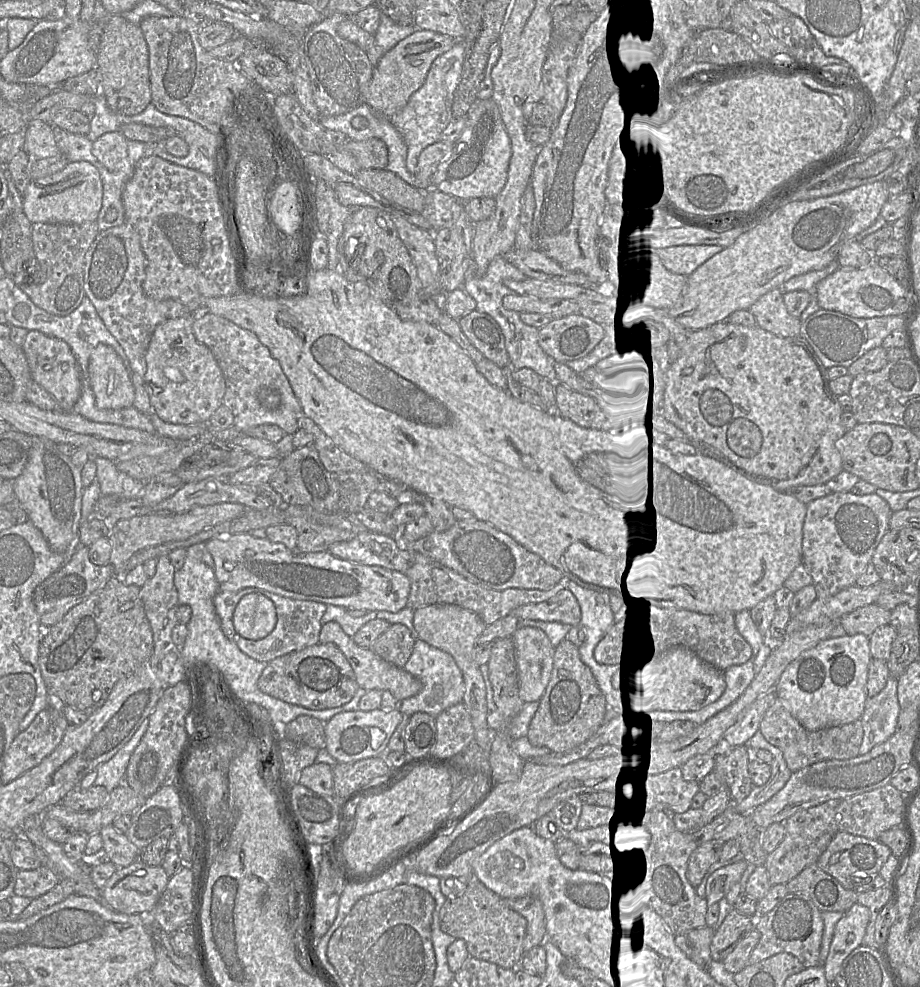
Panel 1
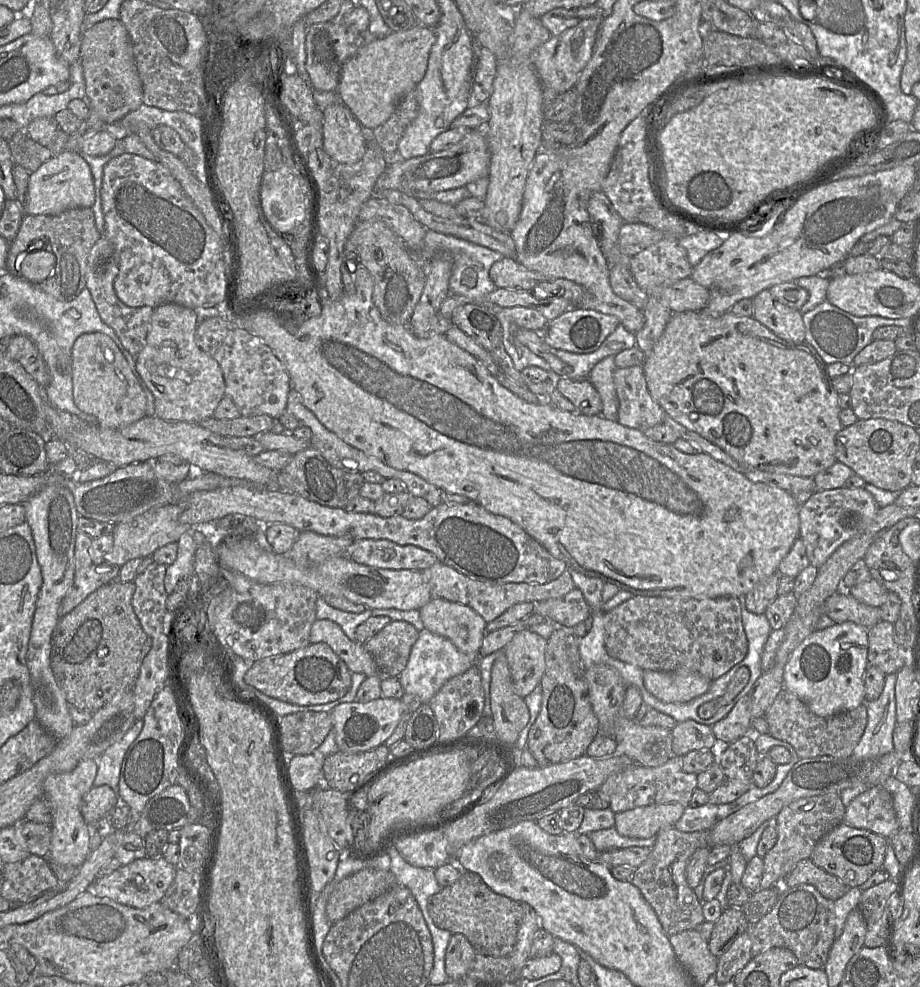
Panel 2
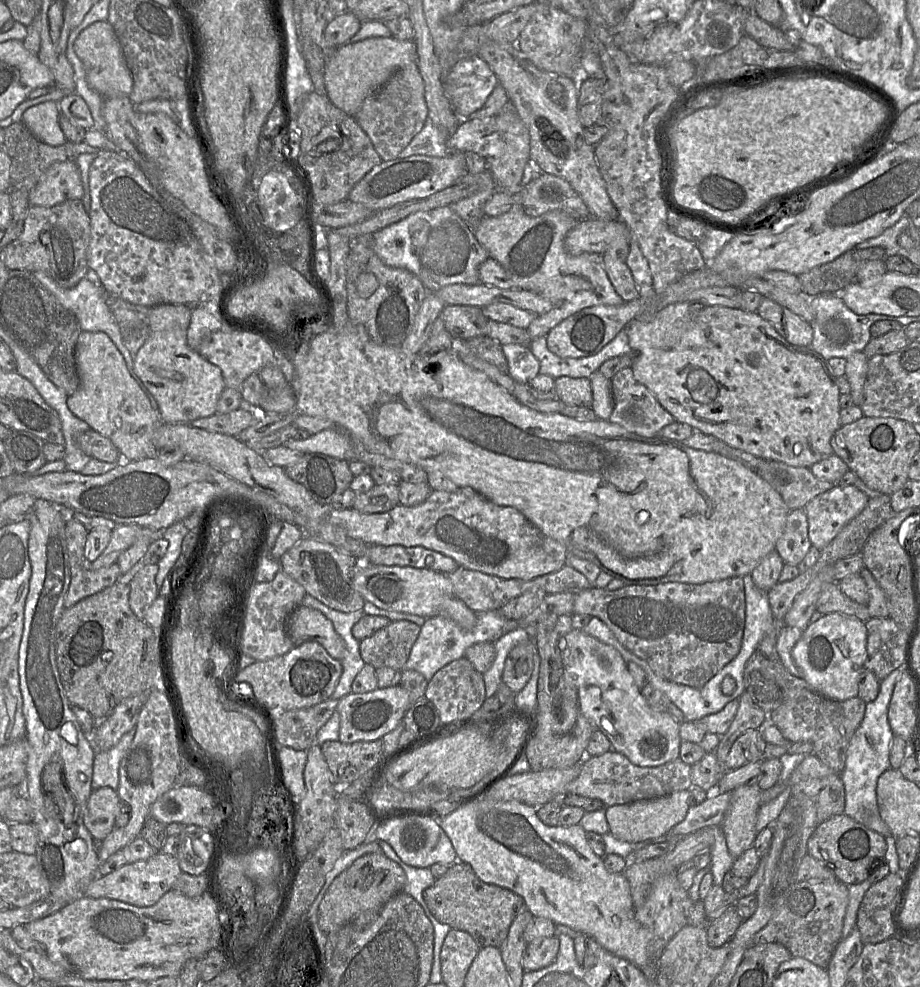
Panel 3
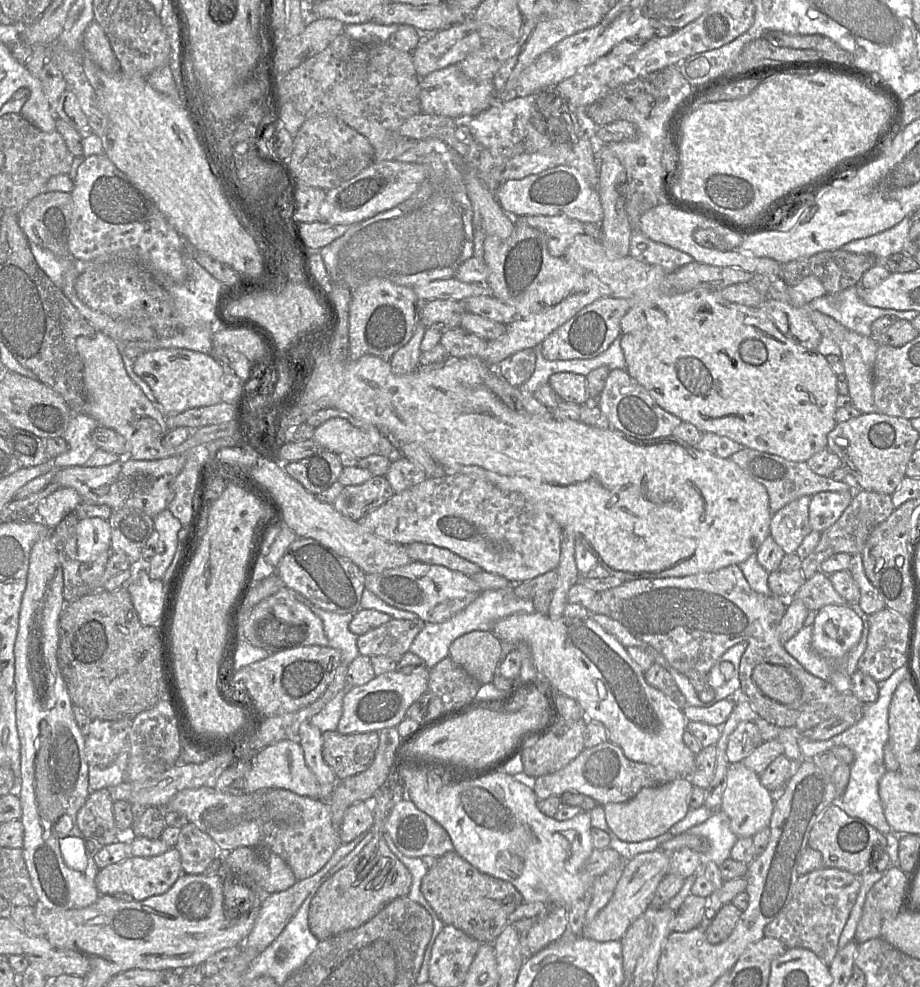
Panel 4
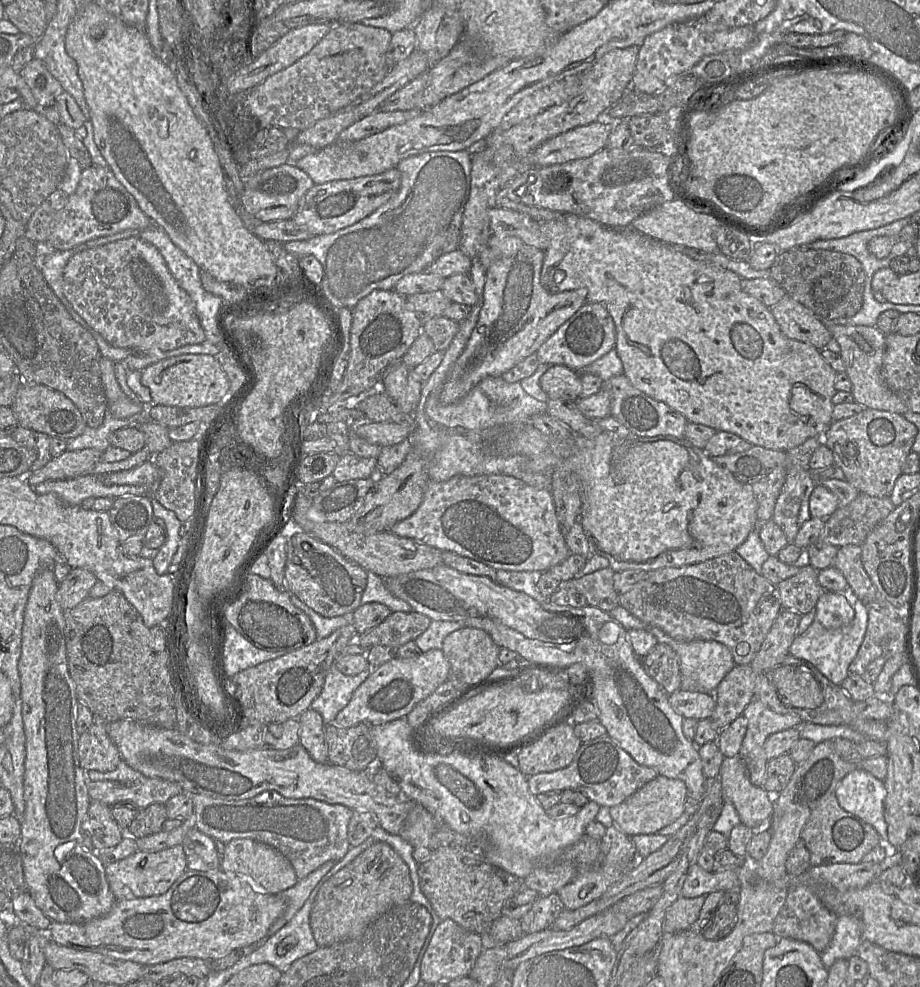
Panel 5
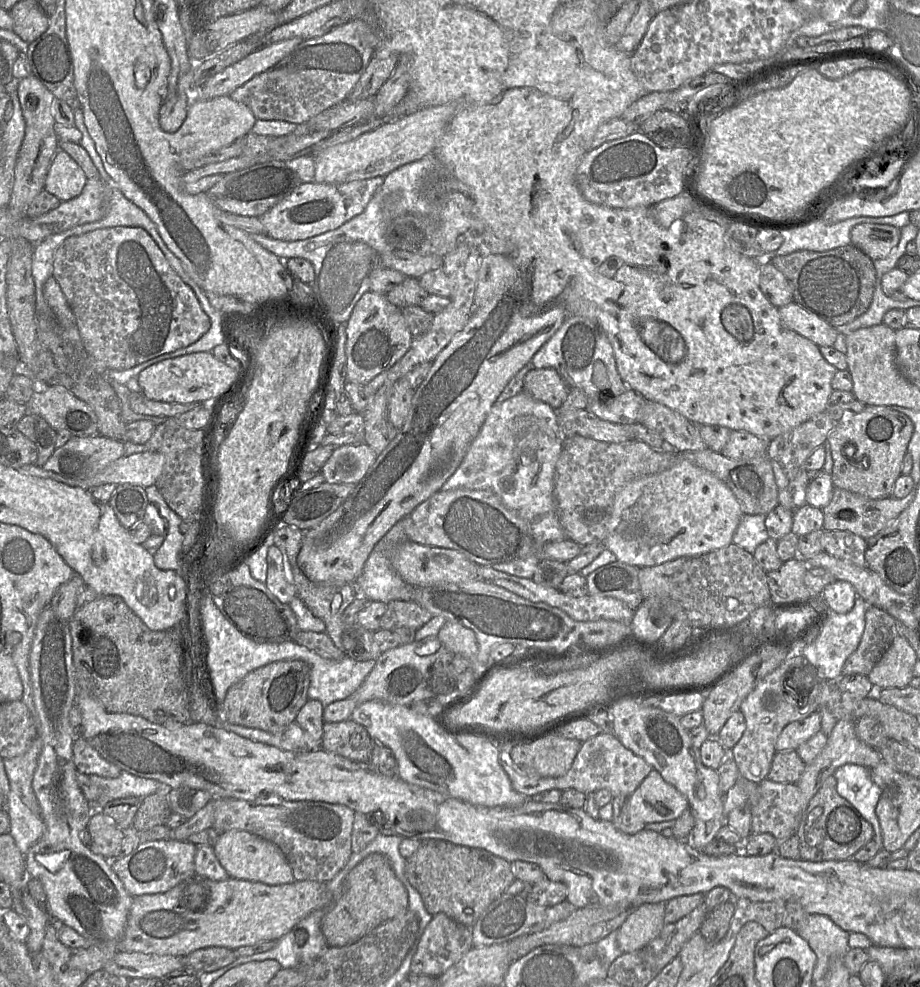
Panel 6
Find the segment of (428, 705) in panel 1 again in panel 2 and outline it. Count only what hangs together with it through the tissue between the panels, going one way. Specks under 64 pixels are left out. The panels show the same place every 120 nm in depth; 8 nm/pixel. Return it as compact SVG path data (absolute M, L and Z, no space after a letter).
M424 628L412 647L406 667L399 675L404 693L416 695L421 703L428 704L430 699L451 678L463 674L477 664L479 655L467 655L459 651L447 638L434 634Z

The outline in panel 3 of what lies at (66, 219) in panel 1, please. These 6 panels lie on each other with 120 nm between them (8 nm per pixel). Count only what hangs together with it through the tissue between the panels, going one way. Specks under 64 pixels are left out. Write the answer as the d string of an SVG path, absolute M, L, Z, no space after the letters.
M75 159L56 162L29 193L30 206L51 207L67 200L82 200L83 184Z

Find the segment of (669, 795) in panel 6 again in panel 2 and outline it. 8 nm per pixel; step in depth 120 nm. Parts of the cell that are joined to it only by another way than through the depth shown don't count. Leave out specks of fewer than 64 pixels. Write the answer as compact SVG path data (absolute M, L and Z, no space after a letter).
M678 802L637 807L615 814L615 828L622 836L636 839L654 837L662 829L674 826L685 807Z

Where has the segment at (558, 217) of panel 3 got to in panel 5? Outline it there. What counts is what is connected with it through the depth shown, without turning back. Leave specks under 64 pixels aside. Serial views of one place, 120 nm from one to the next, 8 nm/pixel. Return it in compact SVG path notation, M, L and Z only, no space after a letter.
M523 244L515 254L493 262L485 271L478 320L465 349L451 366L439 395L445 405L462 400L487 377L501 377L539 347L586 302L587 291L552 293L540 283L544 252Z

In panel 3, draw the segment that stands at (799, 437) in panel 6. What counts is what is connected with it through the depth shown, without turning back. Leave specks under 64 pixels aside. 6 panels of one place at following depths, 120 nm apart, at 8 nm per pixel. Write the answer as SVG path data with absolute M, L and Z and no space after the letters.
M804 509L791 510L781 536L776 542L775 550L784 564L797 566L811 548L808 536L808 520Z

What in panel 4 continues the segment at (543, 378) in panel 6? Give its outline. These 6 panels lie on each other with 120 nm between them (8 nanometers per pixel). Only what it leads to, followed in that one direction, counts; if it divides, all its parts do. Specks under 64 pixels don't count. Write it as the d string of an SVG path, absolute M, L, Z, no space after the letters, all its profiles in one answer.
M570 372L556 373L549 377L548 384L564 402L579 405L591 402L583 375Z

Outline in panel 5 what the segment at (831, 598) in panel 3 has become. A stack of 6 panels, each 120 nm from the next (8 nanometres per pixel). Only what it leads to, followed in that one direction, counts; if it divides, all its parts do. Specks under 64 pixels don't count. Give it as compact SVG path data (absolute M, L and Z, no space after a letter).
M810 564L804 565L797 574L777 584L782 609L801 615L812 611L820 596L827 592L818 582L818 573Z

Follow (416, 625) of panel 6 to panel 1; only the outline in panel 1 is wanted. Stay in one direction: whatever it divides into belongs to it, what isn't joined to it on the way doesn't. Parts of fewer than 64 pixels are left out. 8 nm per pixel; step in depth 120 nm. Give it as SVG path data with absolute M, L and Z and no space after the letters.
M392 624L372 644L371 649L383 660L403 668L414 649L415 640L403 624Z

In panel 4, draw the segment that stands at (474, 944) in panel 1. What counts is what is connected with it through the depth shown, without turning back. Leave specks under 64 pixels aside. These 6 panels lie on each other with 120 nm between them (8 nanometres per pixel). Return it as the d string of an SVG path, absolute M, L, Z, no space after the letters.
M455 851L439 857L437 863L428 869L422 880L421 891L445 925L453 925L481 944L493 944L508 924L509 915L524 902L521 893L514 885L480 872Z

